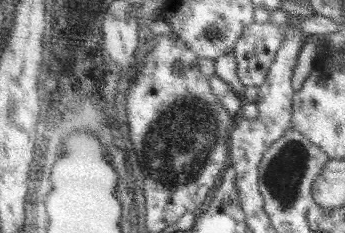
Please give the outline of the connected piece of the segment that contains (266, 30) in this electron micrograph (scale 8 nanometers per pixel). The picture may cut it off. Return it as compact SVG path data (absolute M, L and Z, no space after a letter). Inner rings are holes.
M289 16L284 23L279 23L278 25L270 20L263 24L253 22L253 24L249 24L243 29L232 50L237 61L237 74L241 84L244 84L246 87L260 87L265 82L268 70L274 63L277 51L283 44L288 21Z

